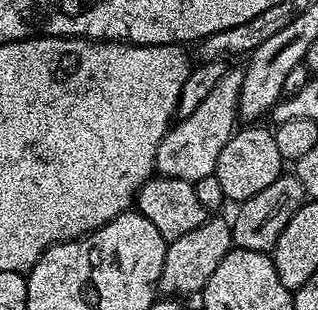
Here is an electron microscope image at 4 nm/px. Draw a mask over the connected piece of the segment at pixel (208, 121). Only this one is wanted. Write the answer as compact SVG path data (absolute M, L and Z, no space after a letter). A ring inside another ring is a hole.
M225 69L222 80L214 84L214 89L206 95L206 100L190 112L190 116L179 119L168 127L163 140L158 144L155 173L161 178L177 178L195 183L202 176L216 173L218 155L226 148L226 140L230 140L238 126L238 96L242 92L244 70Z

